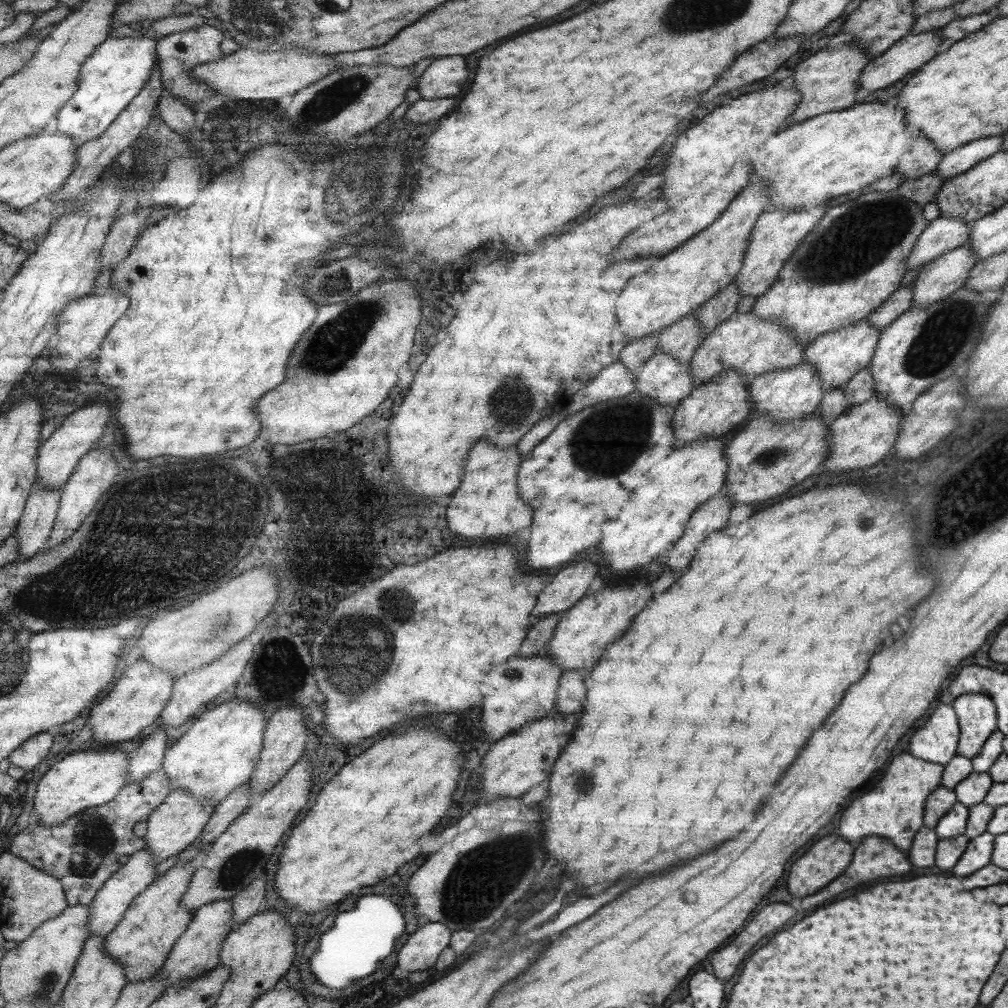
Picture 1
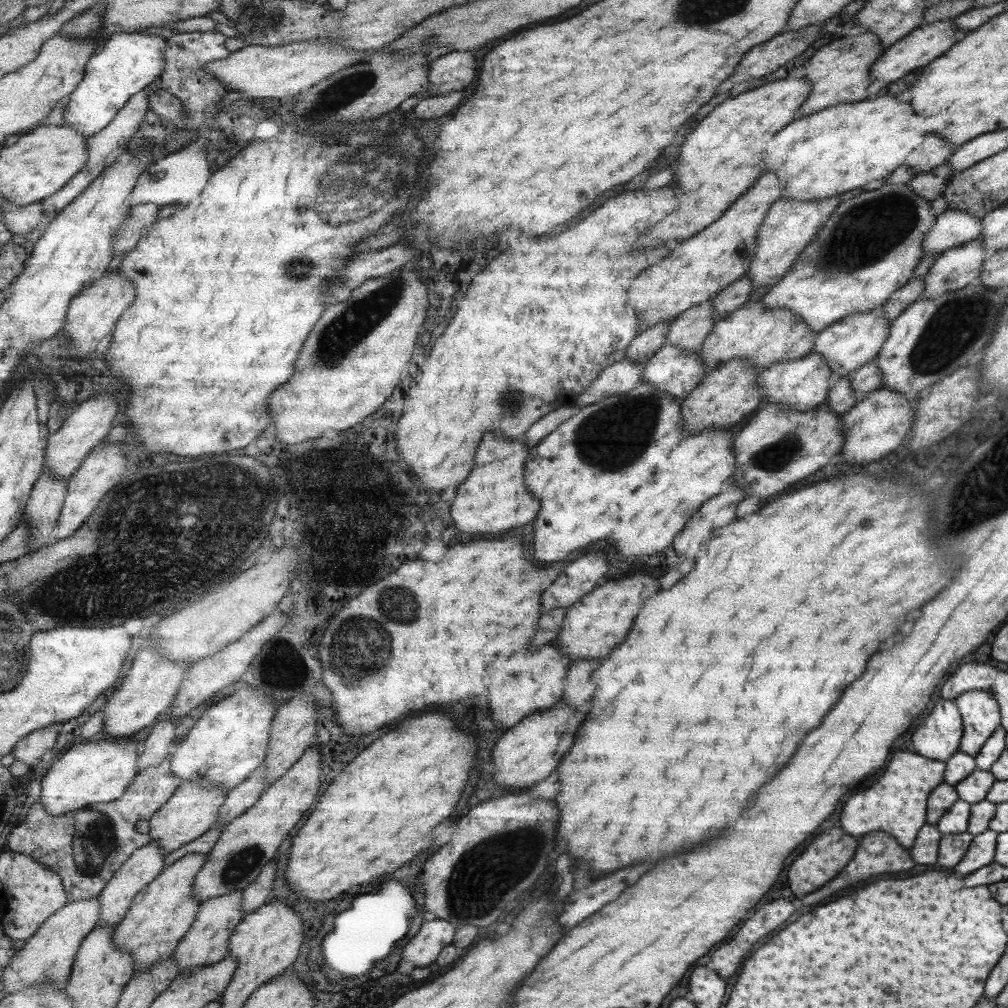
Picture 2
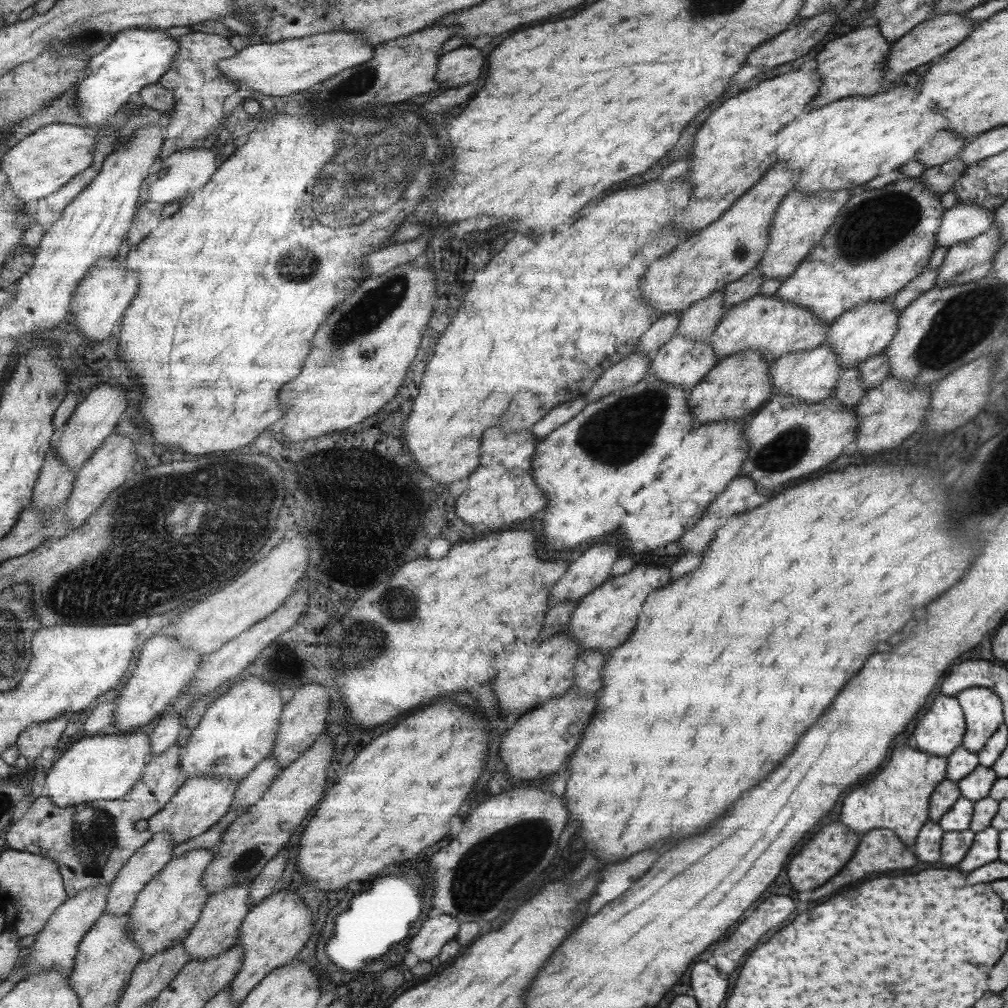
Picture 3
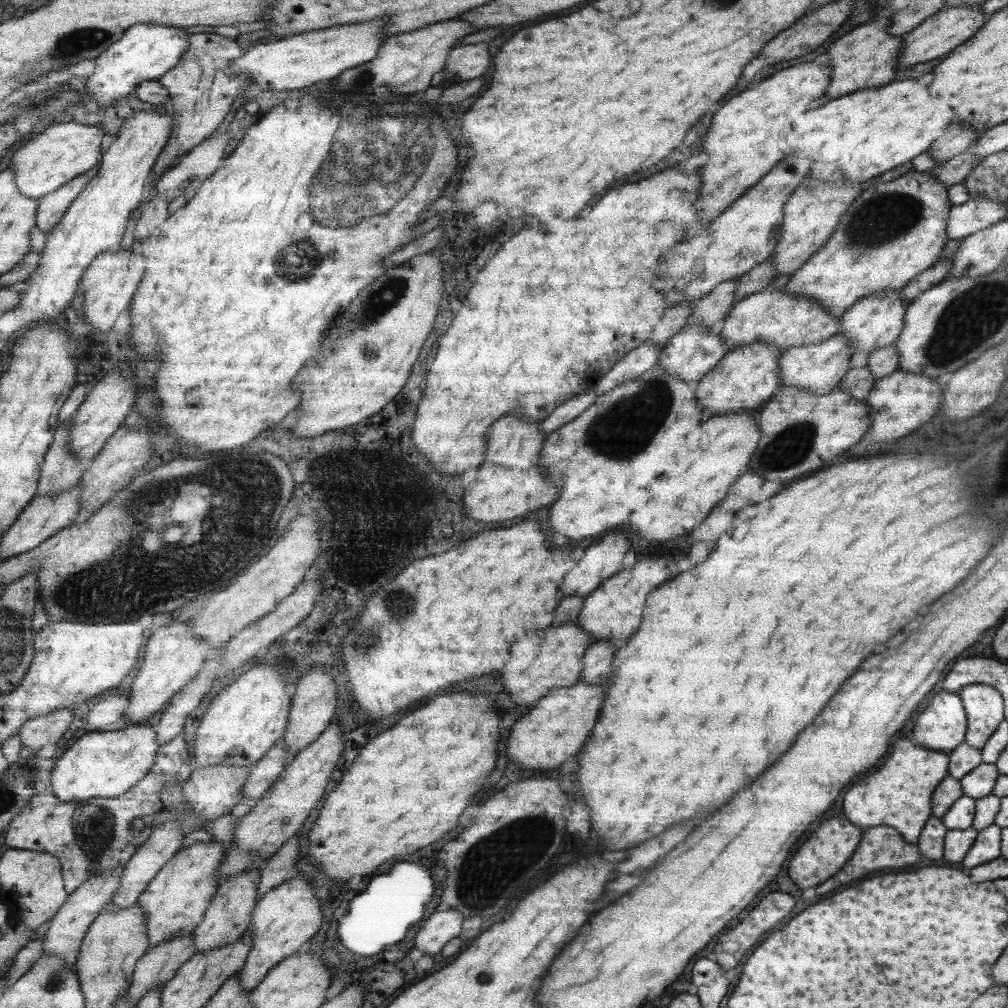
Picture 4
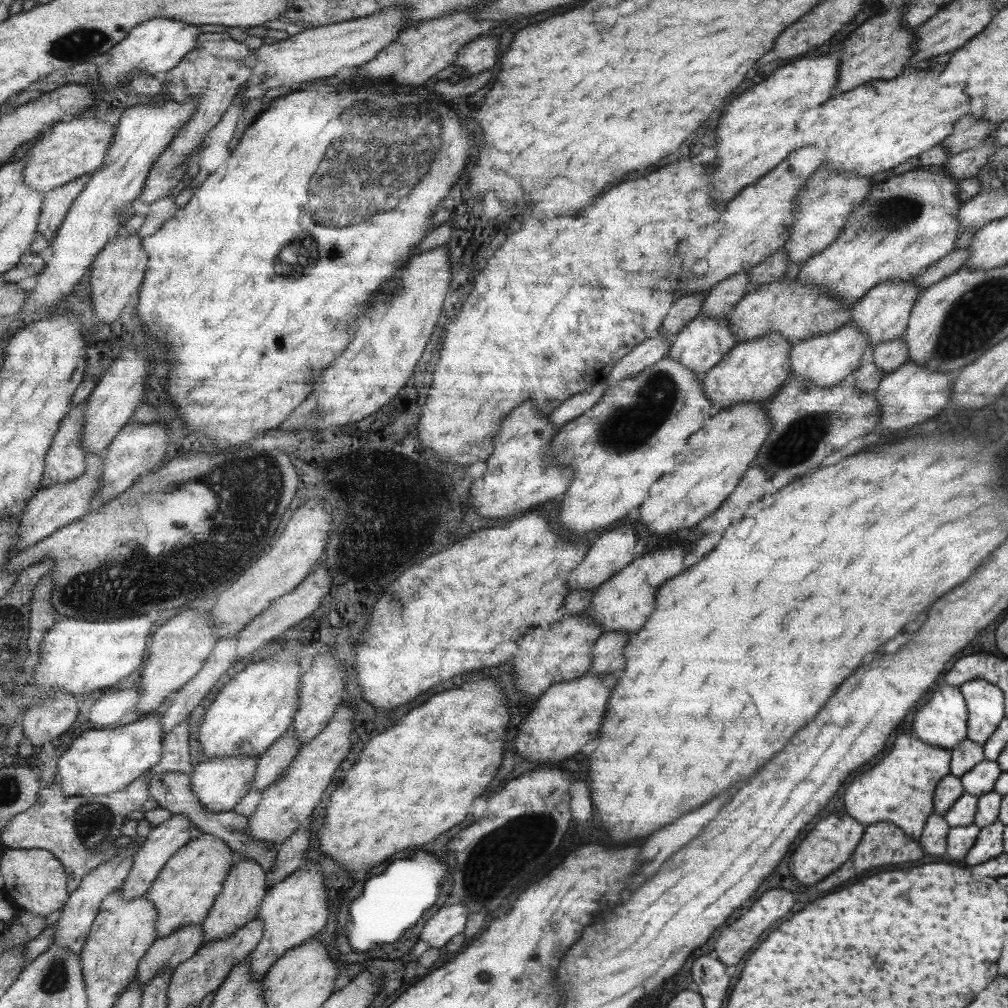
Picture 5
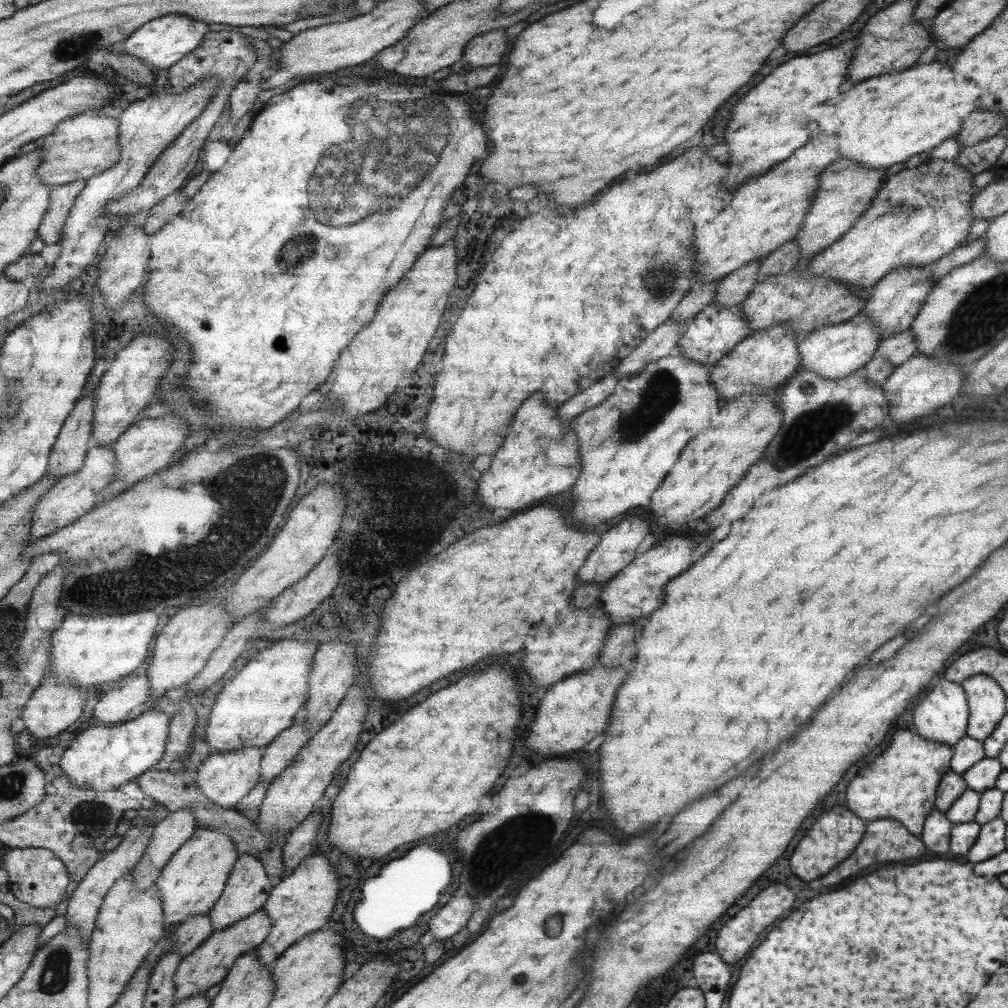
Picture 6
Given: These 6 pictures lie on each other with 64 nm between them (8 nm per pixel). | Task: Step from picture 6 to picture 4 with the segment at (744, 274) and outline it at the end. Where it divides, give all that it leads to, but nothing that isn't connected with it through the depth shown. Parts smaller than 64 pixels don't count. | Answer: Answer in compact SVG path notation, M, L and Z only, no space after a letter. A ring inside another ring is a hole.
M737 279L726 280L715 285L705 296L697 299L692 305L692 315L686 325L703 325L706 329L719 332L725 316L734 303L734 290Z

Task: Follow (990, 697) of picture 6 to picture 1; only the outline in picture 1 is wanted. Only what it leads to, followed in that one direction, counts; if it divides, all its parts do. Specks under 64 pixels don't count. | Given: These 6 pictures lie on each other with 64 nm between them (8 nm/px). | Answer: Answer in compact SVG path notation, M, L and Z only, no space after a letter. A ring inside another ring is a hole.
M963 694L951 702L960 728L957 754L972 759L981 752L987 737L998 728L994 702L981 694Z

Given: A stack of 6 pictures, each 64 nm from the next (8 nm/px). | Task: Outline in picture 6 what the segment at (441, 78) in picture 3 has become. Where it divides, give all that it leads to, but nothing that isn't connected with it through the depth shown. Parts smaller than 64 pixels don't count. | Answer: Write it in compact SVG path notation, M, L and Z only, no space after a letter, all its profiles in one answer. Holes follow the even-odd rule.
M493 29L486 33L478 34L477 37L471 38L465 46L462 59L473 68L479 66L491 66L501 60L505 54L506 34L502 29Z

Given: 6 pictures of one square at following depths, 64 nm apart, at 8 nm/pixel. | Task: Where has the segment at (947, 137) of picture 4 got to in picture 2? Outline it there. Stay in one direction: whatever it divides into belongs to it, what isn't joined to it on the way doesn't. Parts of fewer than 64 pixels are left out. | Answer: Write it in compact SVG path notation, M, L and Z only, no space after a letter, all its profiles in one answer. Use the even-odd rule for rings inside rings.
M931 136L927 138L927 142L923 142L923 146L919 146L919 150L915 150L915 154L911 154L911 158L907 158L907 162L903 163L909 165L915 174L924 173L945 163L955 150L955 147L951 148L939 136Z

